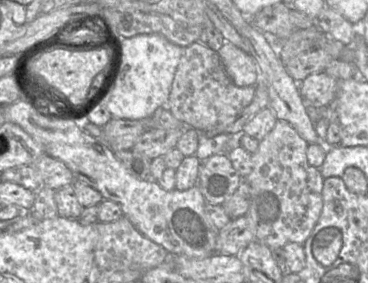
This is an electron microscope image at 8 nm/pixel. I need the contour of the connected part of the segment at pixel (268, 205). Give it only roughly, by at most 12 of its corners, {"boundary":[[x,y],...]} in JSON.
{"boundary":[[277,120],[252,154],[245,217],[270,249],[303,244],[324,178]]}

